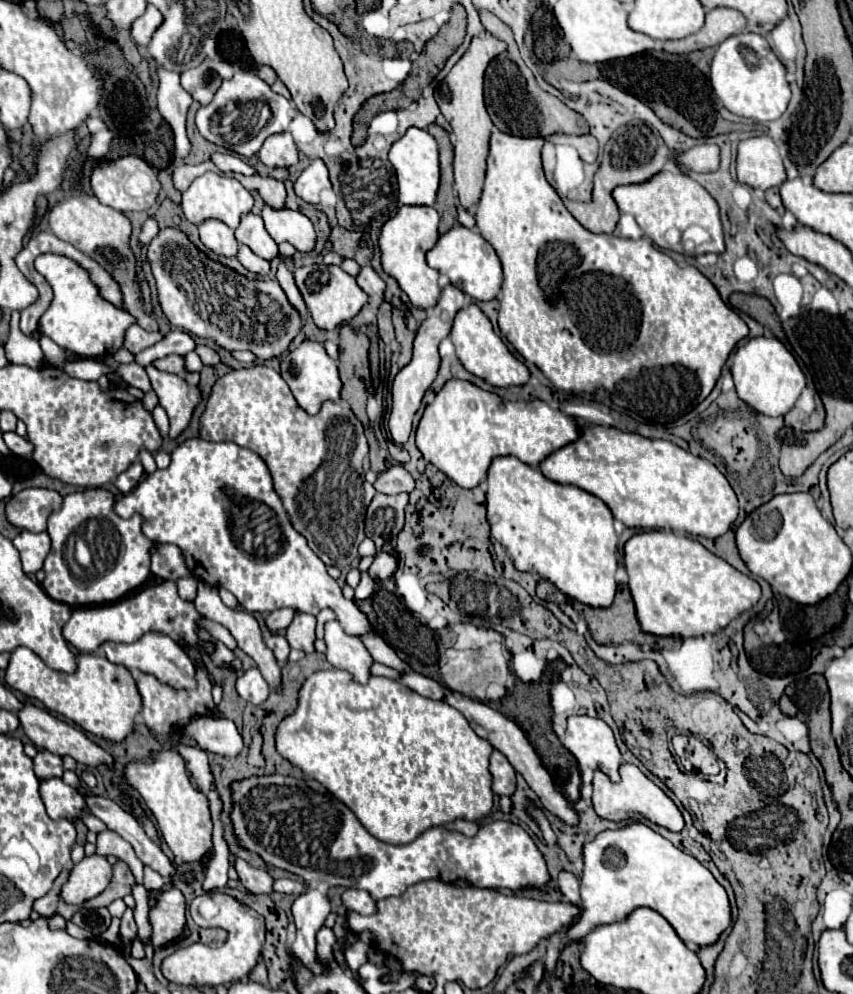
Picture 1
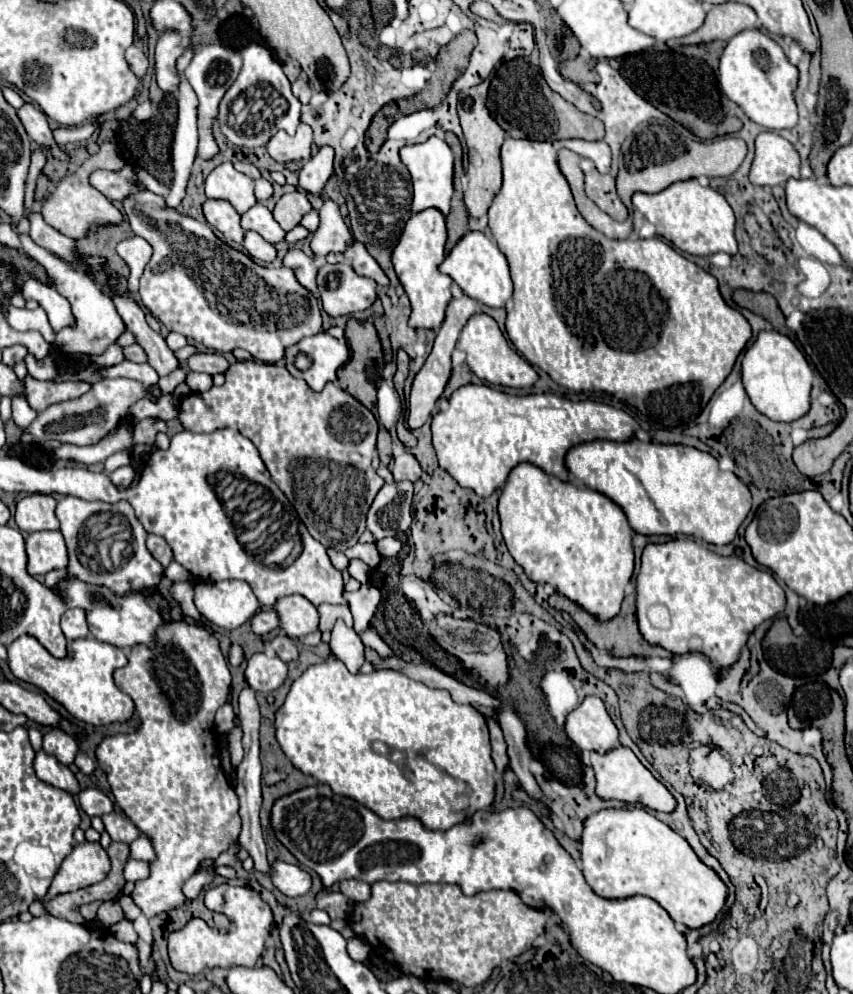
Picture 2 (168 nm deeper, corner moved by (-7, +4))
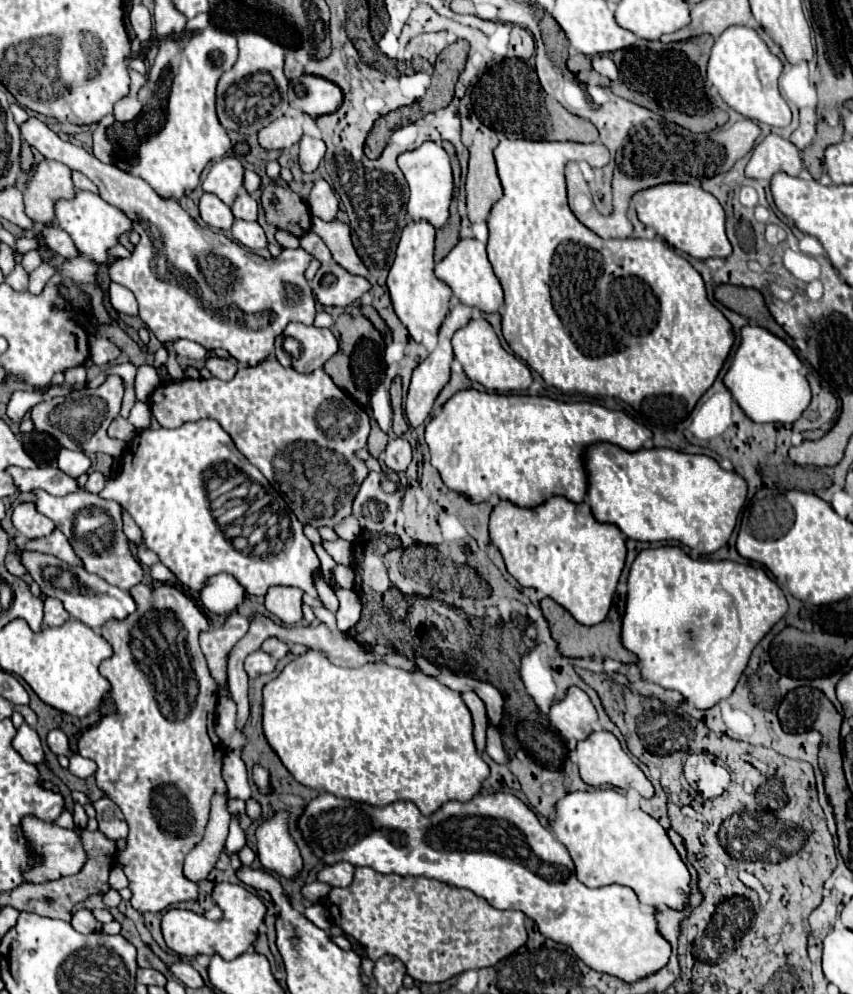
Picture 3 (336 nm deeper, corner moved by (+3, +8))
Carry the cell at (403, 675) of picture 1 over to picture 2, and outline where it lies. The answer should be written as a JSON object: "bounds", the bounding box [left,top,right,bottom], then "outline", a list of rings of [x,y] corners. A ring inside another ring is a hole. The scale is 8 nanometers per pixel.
{"bounds":[360,629,394,659],"outline":[[[368,629],[368,631],[360,633],[360,639],[362,639],[362,643],[364,643],[366,647],[370,647],[372,651],[376,651],[380,659],[390,659],[390,657],[394,657],[392,649],[382,641],[382,637],[380,637],[374,629]]]}

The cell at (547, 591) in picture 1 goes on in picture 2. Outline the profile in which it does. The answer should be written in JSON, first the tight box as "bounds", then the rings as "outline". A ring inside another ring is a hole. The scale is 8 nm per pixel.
{"bounds":[548,593,672,657],"outline":[[[560,593],[550,595],[550,601],[548,601],[548,603],[550,603],[554,609],[558,609],[558,611],[568,611],[568,613],[572,615],[572,619],[580,625],[580,629],[586,633],[586,637],[588,637],[592,643],[596,643],[598,649],[606,649],[606,651],[610,651],[610,653],[614,653],[614,655],[618,655],[618,657],[630,657],[630,655],[640,655],[640,657],[654,657],[654,655],[670,657],[670,655],[672,655],[672,653],[666,651],[664,647],[658,647],[658,645],[648,643],[648,641],[640,635],[638,623],[636,623],[636,597],[634,597],[634,595],[628,595],[628,597],[624,599],[624,603],[622,603],[622,611],[620,611],[616,617],[608,619],[608,621],[596,619],[594,615],[590,615],[588,611],[584,611],[578,603],[570,601],[568,597],[564,597],[564,595],[560,595]]]}

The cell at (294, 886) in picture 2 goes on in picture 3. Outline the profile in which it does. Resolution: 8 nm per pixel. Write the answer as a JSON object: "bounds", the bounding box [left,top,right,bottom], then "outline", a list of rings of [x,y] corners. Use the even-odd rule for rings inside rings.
{"bounds":[256,811,302,879],"outline":[[[278,811],[270,819],[264,819],[256,829],[256,841],[258,841],[258,857],[264,865],[264,869],[274,871],[286,879],[294,879],[302,869],[302,857],[300,849],[290,835],[290,815],[288,811]]]}

